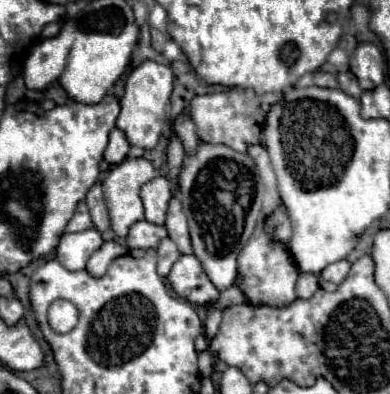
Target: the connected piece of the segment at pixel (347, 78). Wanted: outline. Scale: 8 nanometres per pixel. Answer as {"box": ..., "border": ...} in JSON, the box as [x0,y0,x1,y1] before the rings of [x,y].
{"box":[337,72,363,98],"border":[[[341,72],[337,78],[339,78],[339,86],[341,86],[343,92],[347,92],[347,94],[353,96],[353,98],[359,98],[359,96],[361,96],[363,90],[361,90],[357,78],[355,78],[351,72]]]}

